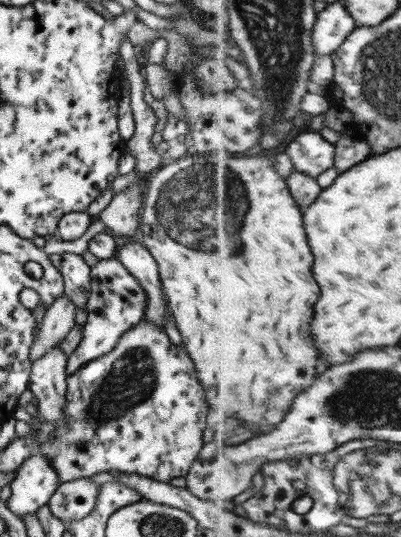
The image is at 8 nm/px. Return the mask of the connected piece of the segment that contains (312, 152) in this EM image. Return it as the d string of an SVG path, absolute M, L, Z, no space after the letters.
M314 130L298 134L288 144L285 153L292 161L293 168L313 177L320 176L336 164L336 145Z

